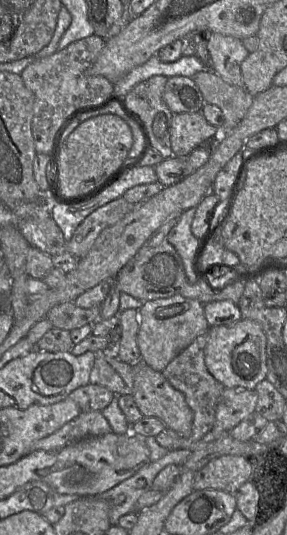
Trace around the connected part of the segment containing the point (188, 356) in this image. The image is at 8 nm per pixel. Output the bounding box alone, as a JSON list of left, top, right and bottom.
[162,331,225,442]

